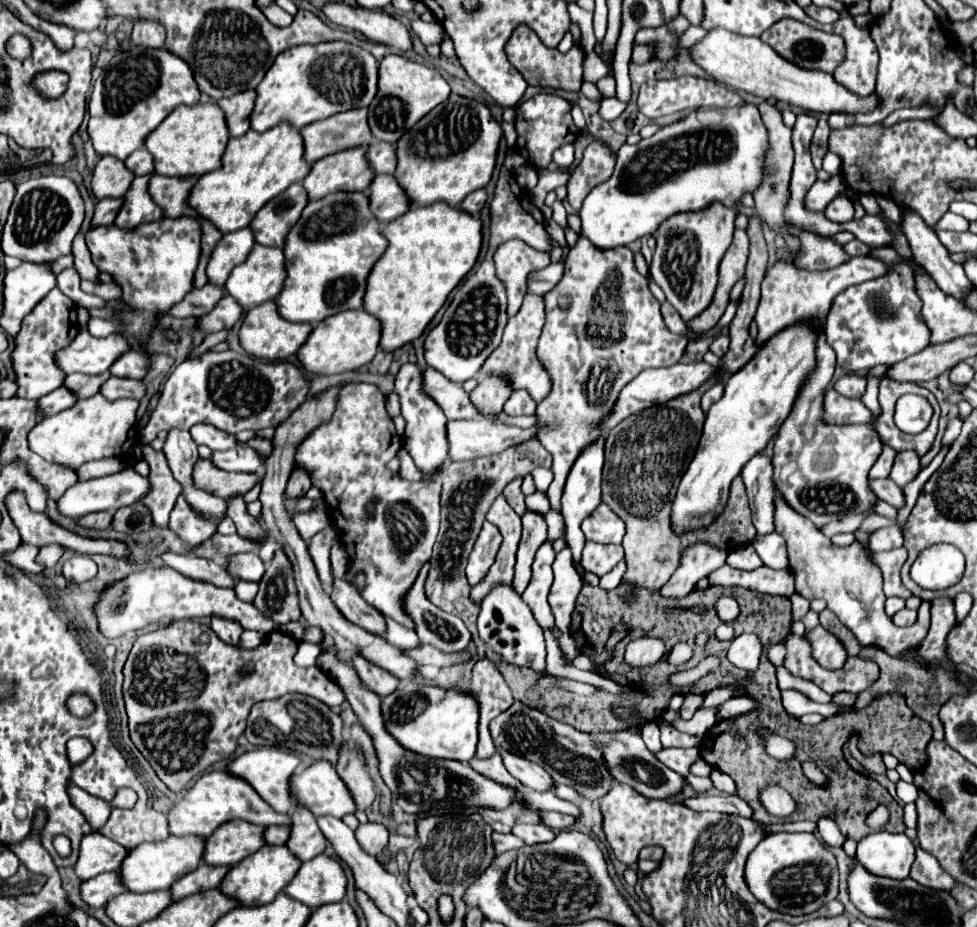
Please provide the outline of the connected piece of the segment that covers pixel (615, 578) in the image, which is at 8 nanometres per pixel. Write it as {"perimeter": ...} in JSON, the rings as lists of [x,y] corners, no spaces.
{"perimeter":[[[626,560],[618,562],[618,564],[614,566],[614,570],[610,570],[608,574],[604,574],[604,576],[600,578],[600,588],[604,588],[604,590],[614,590],[614,588],[622,582],[624,572],[626,572]]]}

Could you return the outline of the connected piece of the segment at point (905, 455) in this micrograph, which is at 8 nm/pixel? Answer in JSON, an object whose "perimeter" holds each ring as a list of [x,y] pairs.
{"perimeter":[[[912,450],[908,452],[898,452],[896,454],[896,460],[894,460],[894,468],[892,468],[892,474],[890,478],[900,486],[904,488],[908,482],[912,482],[918,474],[920,474],[922,466],[920,466],[920,456]]]}

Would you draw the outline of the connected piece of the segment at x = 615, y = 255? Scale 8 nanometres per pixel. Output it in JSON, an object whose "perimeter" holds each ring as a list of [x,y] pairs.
{"perimeter":[[[578,238],[578,242],[568,250],[564,262],[562,280],[546,294],[546,324],[538,342],[538,358],[550,374],[552,388],[550,394],[538,404],[536,416],[540,424],[538,440],[552,454],[554,480],[548,488],[548,498],[552,508],[560,508],[562,488],[580,450],[596,440],[602,432],[598,422],[608,416],[624,384],[634,380],[646,368],[662,368],[676,364],[688,344],[688,336],[672,334],[660,314],[660,304],[648,290],[646,278],[636,270],[634,256],[630,248],[596,250],[588,240]]]}

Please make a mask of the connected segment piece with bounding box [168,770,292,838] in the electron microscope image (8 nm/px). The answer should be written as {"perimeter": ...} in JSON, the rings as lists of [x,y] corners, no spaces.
{"perimeter":[[[214,770],[204,774],[182,798],[182,802],[174,804],[168,812],[168,828],[172,836],[200,836],[206,838],[210,836],[220,824],[230,822],[230,820],[246,820],[250,824],[258,824],[258,826],[290,826],[292,818],[290,814],[280,814],[276,810],[272,810],[258,794],[256,790],[246,784],[240,778],[228,776],[228,772],[224,770]]]}

